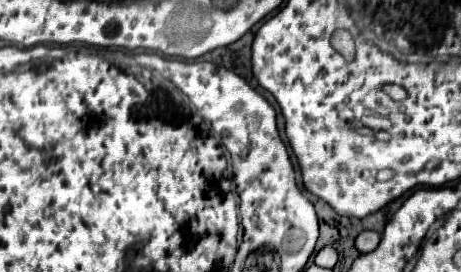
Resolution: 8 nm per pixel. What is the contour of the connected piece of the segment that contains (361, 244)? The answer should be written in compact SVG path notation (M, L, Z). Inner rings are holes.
M363 231L363 233L357 237L355 247L359 249L359 253L371 253L371 251L377 249L379 241L381 241L381 235L379 235L379 233L375 233L375 231Z

